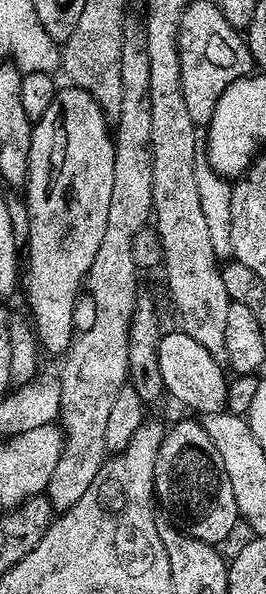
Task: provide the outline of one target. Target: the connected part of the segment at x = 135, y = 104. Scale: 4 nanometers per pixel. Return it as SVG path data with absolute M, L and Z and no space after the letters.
M126 31L121 59L123 103L115 117L115 178L111 185L111 206L107 209L107 227L95 253L95 262L87 277L87 292L93 295L93 321L86 332L78 331L60 361L59 379L62 386L60 427L64 431L62 456L56 463L47 489L49 503L54 509L75 506L95 474L107 459L105 434L107 418L115 394L127 383L128 332L133 308L139 297L137 291L137 256L133 253L133 239L141 227L151 220L152 206L152 140L151 140L151 62L147 62L144 31Z

